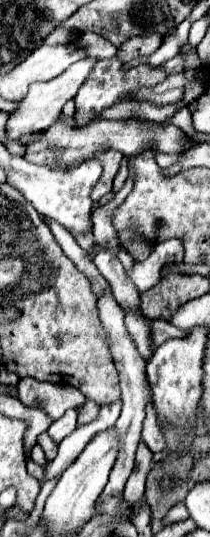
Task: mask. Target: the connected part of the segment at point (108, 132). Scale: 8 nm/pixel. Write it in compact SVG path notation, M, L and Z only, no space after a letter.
M59 119L49 129L39 131L37 137L27 143L25 159L29 159L29 163L47 165L51 169L67 169L75 161L93 159L101 149L103 151L113 149L120 151L125 157L131 157L143 149L161 151L161 153L183 153L189 147L181 147L181 143L187 145L189 139L177 125L171 125L171 123L163 125L163 123L145 121L145 119L119 119L119 121L99 119L99 121L93 121L93 123L77 129L77 127L69 127L63 119Z

